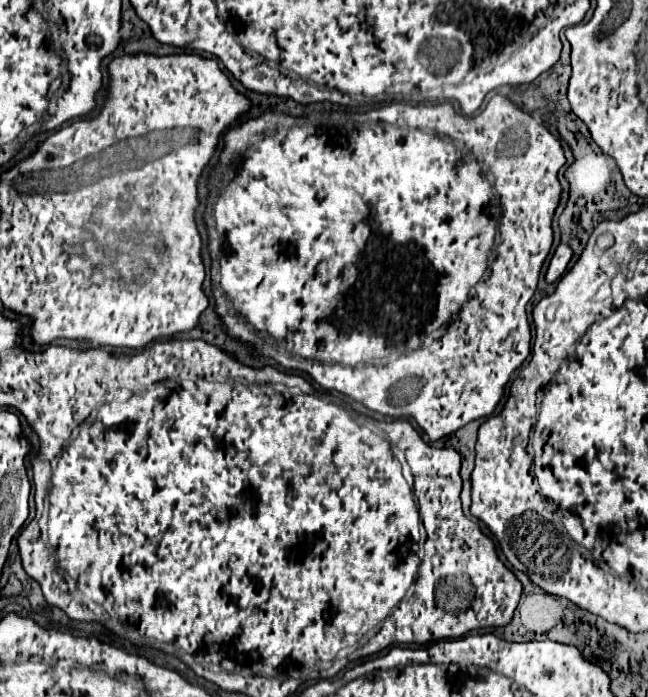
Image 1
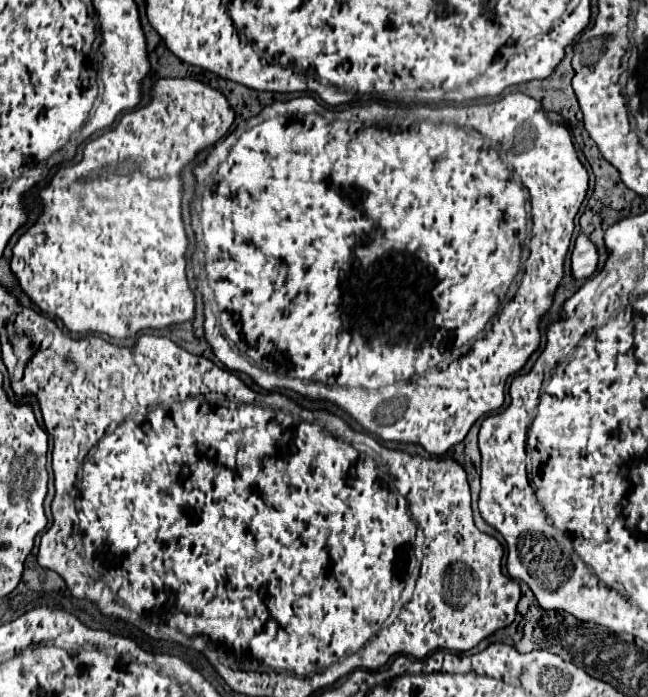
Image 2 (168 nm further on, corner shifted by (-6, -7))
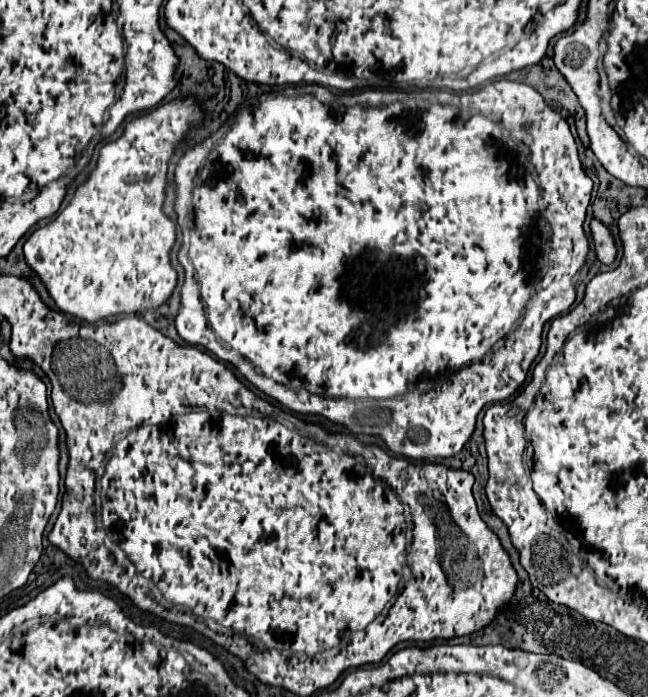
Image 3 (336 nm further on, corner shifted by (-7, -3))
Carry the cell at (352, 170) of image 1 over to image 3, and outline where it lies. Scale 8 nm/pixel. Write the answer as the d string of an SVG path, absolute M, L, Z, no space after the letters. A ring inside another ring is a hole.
M493 81L493 83L489 83L489 85L487 85L487 87L485 87L485 89L483 89L483 91L479 91L479 93L475 93L475 95L481 95L481 93L483 93L483 99L477 99L477 101L475 101L475 99L473 99L473 107L479 107L479 109L481 109L481 107L493 107L493 109L497 109L497 111L493 111L493 117L485 117L485 115L481 115L481 113L475 113L475 115L473 115L473 113L471 113L471 111L467 111L467 107L453 107L453 105L449 105L449 103L441 103L441 101L439 101L439 99L441 99L441 93L427 93L427 91L411 91L411 93L405 93L405 91L365 91L365 93L357 93L357 95L333 95L333 93L331 93L331 91L327 91L327 89L323 89L323 87L317 87L317 89L313 89L313 87L299 87L299 89L297 89L297 93L291 93L291 95L283 95L283 93L281 93L281 95L271 95L271 97L267 97L267 99L263 99L263 101L257 101L257 103L255 103L255 105L253 105L253 107L251 107L251 109L247 109L247 111L243 111L243 113L239 113L239 115L237 115L237 119L235 119L235 123L233 123L233 127L231 127L231 129L229 129L229 133L227 133L227 135L225 135L225 139L223 139L223 141L221 141L221 143L219 143L219 145L217 145L217 149L215 149L215 151L213 151L213 153L211 153L211 155L209 155L209 157L207 157L207 163L205 163L205 167L203 167L203 169L201 169L201 171L199 171L199 175L201 175L201 179L199 179L199 181L197 181L197 185L194 185L194 187L193 187L193 199L191 199L191 201L190 201L190 202L189 202L189 207L193 207L193 209L189 209L189 207L181 207L181 205L177 205L177 225L178 225L178 226L179 226L179 228L181 228L181 232L182 232L182 238L183 238L183 247L181 247L181 251L179 251L179 261L181 261L181 265L183 265L183 267L185 267L185 283L183 283L183 289L181 289L181 309L179 309L179 313L177 313L177 317L175 317L175 327L177 327L177 333L179 333L179 335L181 335L181 339L183 339L183 341L187 341L187 343L191 343L191 345L197 345L197 347L203 347L203 349L207 349L207 351L211 351L211 353L213 353L213 355L215 355L215 357L219 357L219 359L221 359L221 361L227 361L227 363L231 363L231 365L235 365L235 367L237 367L237 369L239 369L239 373L241 373L241 375L243 375L243 377L245 377L245 379L247 379L247 381L251 381L251 383L253 383L253 385L255 385L255 387L257 387L257 389L261 389L261 391L263 391L263 393L265 393L265 395L269 395L269 397L273 397L273 399L275 399L275 401L279 401L279 403L281 403L281 405L285 405L285 407L289 407L289 409L293 409L293 411L299 411L299 413L319 413L319 415L323 415L323 417L327 417L327 419L329 419L329 421L333 421L333 423L339 423L339 425L345 425L345 427L347 427L347 429L349 429L349 431L351 431L351 433L355 433L355 435L357 435L357 433L367 433L367 435L379 435L379 437L381 437L381 439L383 439L383 441L385 441L385 443L387 443L387 447L389 447L389 449L391 449L391 451L393 451L393 453L395 453L395 455L403 455L403 457L411 457L411 459L425 459L425 462L433 462L433 461L436 461L436 460L438 460L438 459L443 459L443 458L447 458L447 457L451 457L451 455L457 455L457 453L459 453L459 451L461 451L461 449L463 449L463 445L465 445L465 443L467 443L467 441L469 441L469 437L471 437L471 433L473 433L473 429L475 429L475 417L477 417L477 415L479 415L479 411L481 411L481 409L483 409L483 407L485 407L485 405L487 405L487 403L497 403L497 401L505 401L505 399L507 399L507 397L511 397L511 395L513 395L513 393L515 393L515 391L517 391L517 389L519 389L519 387L521 387L521 383L523 383L523 381L525 381L525 377L527 377L527 371L529 371L529 367L531 367L531 365L533 365L533 361L535 361L535 357L537 357L537 355L539 355L539 347L541 347L541 331L543 331L543 325L545 325L545 323L547 323L547 321L551 321L551 319L555 319L555 317L559 317L559 315L563 315L563 313L567 313L567 311L569 311L569 307L571 307L571 303L573 303L573 299L575 299L575 287L573 287L573 277L575 277L575 273L577 273L577 271L579 271L579 269L581 269L581 267L583 267L583 263L585 263L585 257L587 257L587 251L589 251L589 241L587 241L587 237L585 237L585 233L583 233L583 219L585 219L585 211L587 211L587 205L589 205L589 199L591 199L591 187L593 187L593 181L591 181L591 179L589 179L589 177L587 177L587 175L585 175L585 171L583 171L583 167L581 167L581 161L579 161L579 157L577 157L577 145L575 145L575 139L573 139L573 135L571 135L571 131L569 131L569 125L567 125L567 121L565 121L565 119L563 119L563 117L561 117L561 115L559 115L559 113L555 113L555 111L553 111L553 109L551 109L551 107L549 107L549 105L547 105L547 103L545 103L545 99L543 99L543 97L541 97L541 95L539 95L539 93L537 93L537 91L535 91L535 89L533 89L533 87L529 87L529 85L525 85L525 83L517 83L517 81ZM489 97L491 97L491 99L489 99ZM507 131L509 131L509 133L511 133L511 137L513 137L513 141L511 141L511 137L509 137L509 135L507 135ZM517 139L519 139L519 141L517 141ZM509 141L511 141L511 143L509 143ZM521 141L523 141L523 143L525 143L525 145L523 145L523 143L521 143ZM509 145L511 145L511 159L509 159ZM527 147L529 147L529 151L531 151L531 163L529 163L529 155L527 155ZM531 165L533 165L533 169L535 169L535 179L537 179L537 183L539 183L539 185L537 185L537 183L535 183L535 179L533 179L533 173L531 173ZM539 187L541 187L541 203L543 203L543 205L545 205L545 217L547 217L547 219L543 219L543 211L541 211L541 209L539 209ZM547 221L549 221L549 227L551 227L551 239L549 239L549 231L547 231ZM523 249L525 249L525 253L523 253ZM371 251L373 251L373 259L371 259ZM549 251L551 251L551 255L547 255L547 253L549 253ZM539 259L541 259L541 261L539 261ZM191 261L193 261L193 263L191 263ZM355 261L357 261L357 267L355 267ZM193 265L195 265L195 269L193 269ZM371 265L373 265L373 273L371 273ZM539 271L541 271L541 279L539 279ZM545 273L547 273L547 275L545 275ZM535 283L537 283L537 287L533 287L533 285L535 285ZM199 289L200 289L200 295L199 295ZM531 293L533 293L533 295L531 295ZM529 295L531 295L531 299L529 299ZM201 299L203 299L203 301L201 301ZM527 301L529 301L529 303L527 303ZM203 303L205 303L205 307L203 307ZM525 305L527 305L527 309L525 309ZM205 309L207 309L207 315L205 315ZM523 309L525 309L525 311L523 311ZM367 313L369 313L369 327L367 327ZM521 315L523 315L523 319L519 319L519 317L521 317ZM517 319L519 319L519 325L517 325L517 327L515 327L515 323L517 323ZM207 321L209 321L209 323L207 323ZM209 325L211 325L211 327L209 327ZM211 329L213 329L213 331L211 331ZM215 333L217 333L217 335L215 335ZM367 333L369 333L369 335L367 335ZM499 339L505 339L505 341L503 341L503 345L501 345L501 349L497 349L497 351L495 351L495 349L493 349L493 347L495 347L495 343L497 343L497 341L499 341ZM459 367L463 367L463 368L461 368L461 369L460 369L460 370L459 370ZM455 371L457 371L457 372L455 372ZM285 383L287 383L287 385L285 385ZM411 387L415 387L415 389L411 389ZM409 389L411 389L411 390L410 390L410 391L409 391ZM311 391L315 391L315 393L317 393L317 395L315 395L315 393L311 393ZM407 391L409 391L409 392L408 392L408 393L407 393ZM403 393L405 393L405 395L406 395L406 396L405 396L405 403L403 403L403 399L399 399L399 397L403 397ZM319 395L331 395L331 397L319 397ZM397 395L399 395L399 397L397 397ZM339 397L347 397L347 399L339 399ZM391 397L393 397L393 399L391 399ZM399 401L401 401L401 403L403 403L403 405L405 405L405 407L403 407L403 411L401 411L401 409L399 409ZM413 429L415 429L415 431L413 431Z

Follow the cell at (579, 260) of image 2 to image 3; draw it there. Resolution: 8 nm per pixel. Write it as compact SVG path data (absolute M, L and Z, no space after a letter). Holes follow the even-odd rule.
M593 219L591 221L591 237L593 237L593 243L595 243L595 255L597 259L603 263L603 265L611 265L615 261L615 243L613 243L613 237L609 233L609 229Z

